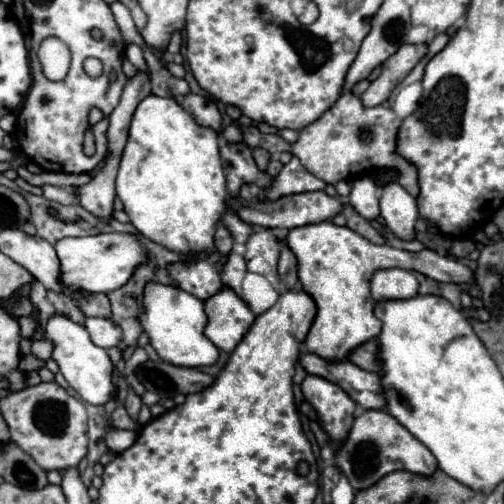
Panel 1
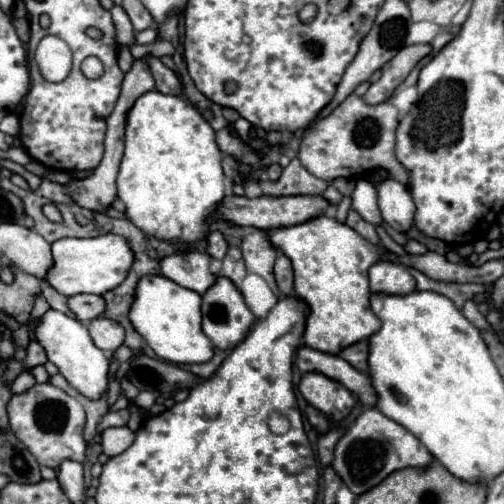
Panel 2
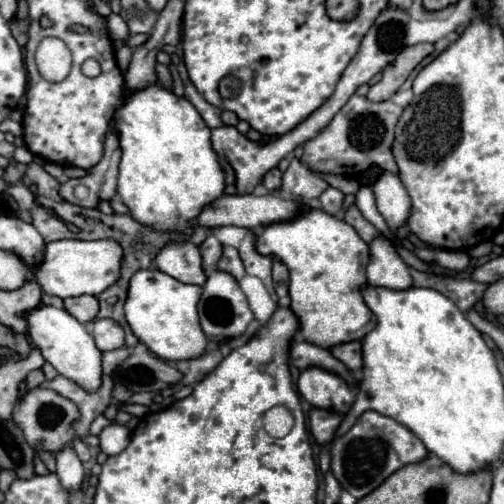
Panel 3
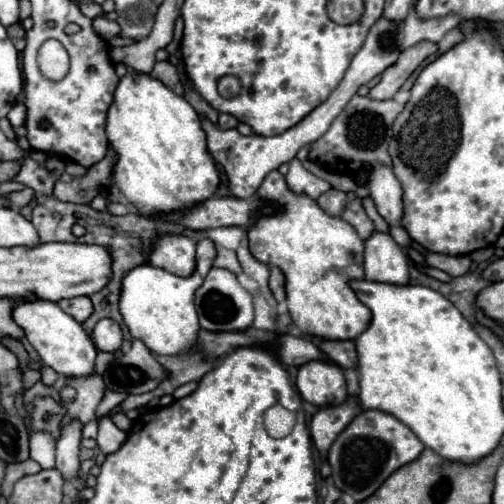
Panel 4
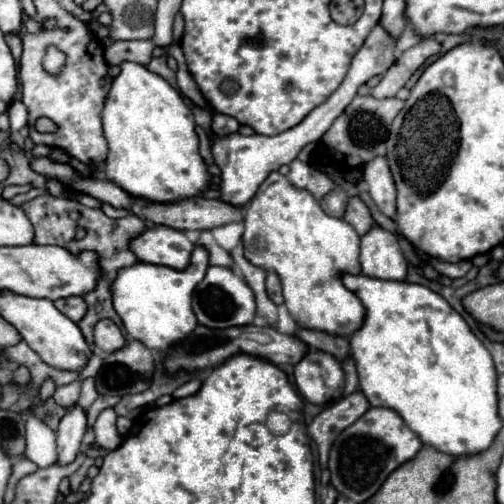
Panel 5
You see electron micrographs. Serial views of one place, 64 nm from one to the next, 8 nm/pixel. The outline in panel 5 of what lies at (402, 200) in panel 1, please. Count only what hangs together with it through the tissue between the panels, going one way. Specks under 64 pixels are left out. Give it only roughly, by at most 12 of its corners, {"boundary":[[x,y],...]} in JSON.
{"boundary":[[386,158],[364,166],[378,210],[396,216],[396,184]]}

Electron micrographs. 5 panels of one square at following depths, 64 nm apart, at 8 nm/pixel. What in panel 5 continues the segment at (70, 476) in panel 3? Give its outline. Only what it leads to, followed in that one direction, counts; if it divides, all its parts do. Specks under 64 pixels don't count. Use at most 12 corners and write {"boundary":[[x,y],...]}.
{"boundary":[[68,408],[60,420],[58,464],[70,464],[80,452],[86,412]]}

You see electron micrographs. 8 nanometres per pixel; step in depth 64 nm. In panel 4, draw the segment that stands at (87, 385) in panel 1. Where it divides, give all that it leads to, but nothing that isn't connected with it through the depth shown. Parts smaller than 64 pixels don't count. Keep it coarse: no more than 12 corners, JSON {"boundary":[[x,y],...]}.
{"boundary":[[48,300],[12,312],[40,360],[62,376],[94,374],[84,326]]}

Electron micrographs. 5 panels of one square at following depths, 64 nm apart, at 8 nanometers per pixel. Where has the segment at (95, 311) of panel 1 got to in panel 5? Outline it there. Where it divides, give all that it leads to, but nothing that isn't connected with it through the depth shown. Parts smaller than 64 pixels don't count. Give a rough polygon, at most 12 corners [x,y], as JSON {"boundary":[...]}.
{"boundary":[[82,296],[56,300],[54,306],[80,322],[88,310]]}

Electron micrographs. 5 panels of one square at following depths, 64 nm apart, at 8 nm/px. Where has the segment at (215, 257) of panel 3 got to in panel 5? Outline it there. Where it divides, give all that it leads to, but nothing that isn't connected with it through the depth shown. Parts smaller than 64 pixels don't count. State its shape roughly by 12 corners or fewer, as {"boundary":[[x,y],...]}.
{"boundary":[[208,250],[182,272],[146,262],[112,286],[128,338],[166,352],[198,326],[192,292]]}

